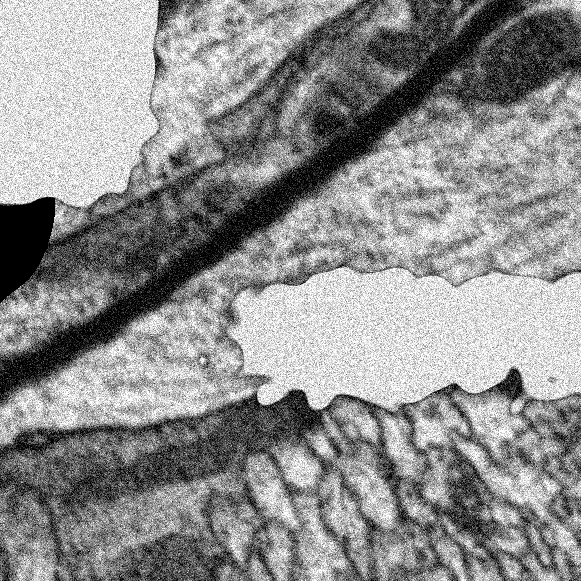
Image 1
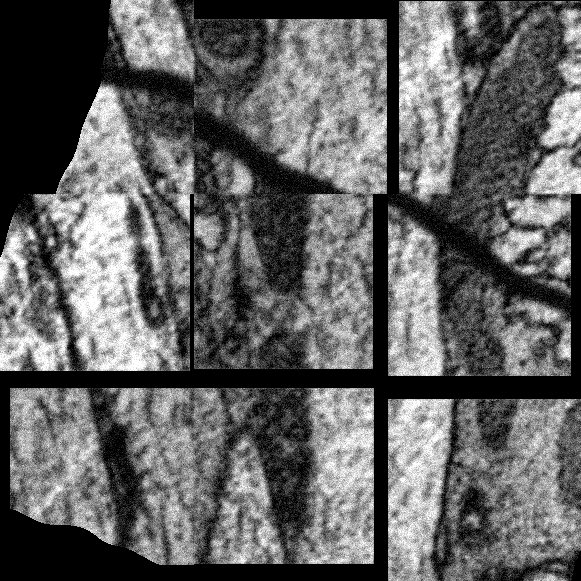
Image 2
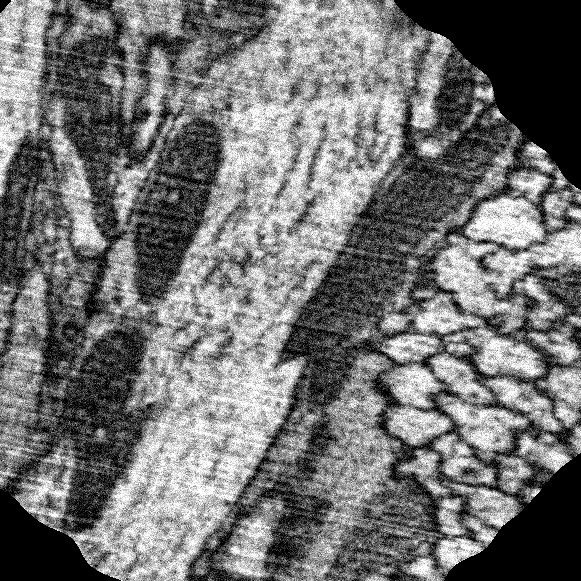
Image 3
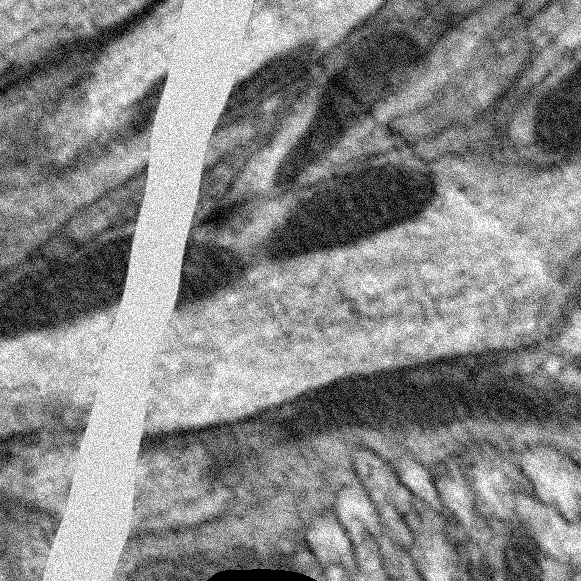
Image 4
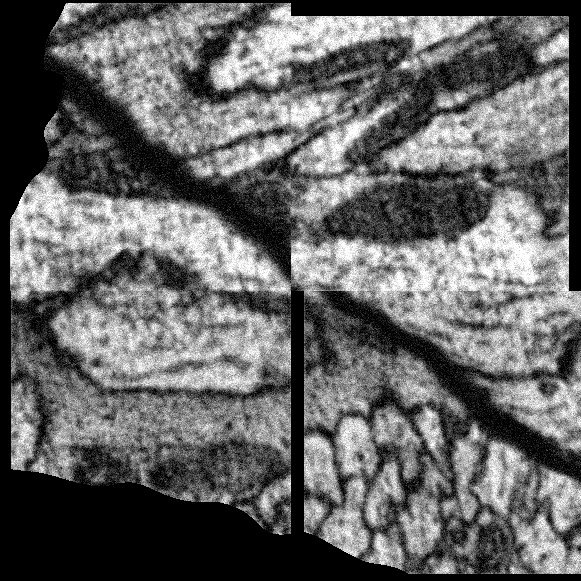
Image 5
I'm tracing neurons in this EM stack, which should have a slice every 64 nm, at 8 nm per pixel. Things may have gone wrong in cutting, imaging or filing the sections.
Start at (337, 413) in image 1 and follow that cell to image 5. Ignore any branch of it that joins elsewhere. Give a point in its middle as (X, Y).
(429, 426)

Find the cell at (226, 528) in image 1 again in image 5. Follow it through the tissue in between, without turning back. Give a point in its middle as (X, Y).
(285, 488)

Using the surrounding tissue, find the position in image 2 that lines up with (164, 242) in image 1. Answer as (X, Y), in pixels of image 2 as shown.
(217, 354)

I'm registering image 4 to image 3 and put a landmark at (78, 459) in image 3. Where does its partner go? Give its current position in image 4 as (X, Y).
(18, 282)

